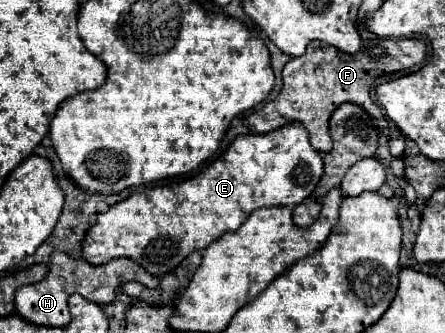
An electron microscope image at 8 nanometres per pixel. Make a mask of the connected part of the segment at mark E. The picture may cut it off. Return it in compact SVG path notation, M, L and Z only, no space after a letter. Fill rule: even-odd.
M289 123L271 133L239 135L221 157L217 157L197 175L173 185L147 187L143 191L133 193L125 201L113 205L109 211L99 213L97 215L99 221L87 231L83 243L83 257L91 265L103 265L109 263L111 259L129 257L135 259L139 265L143 265L151 275L163 277L195 249L205 249L221 235L229 231L237 231L251 215L251 211L261 207L275 207L275 205L283 205L291 209L297 207L303 199L307 199L307 195L311 195L321 175L323 175L323 157L319 151L311 147L307 129L301 123Z

